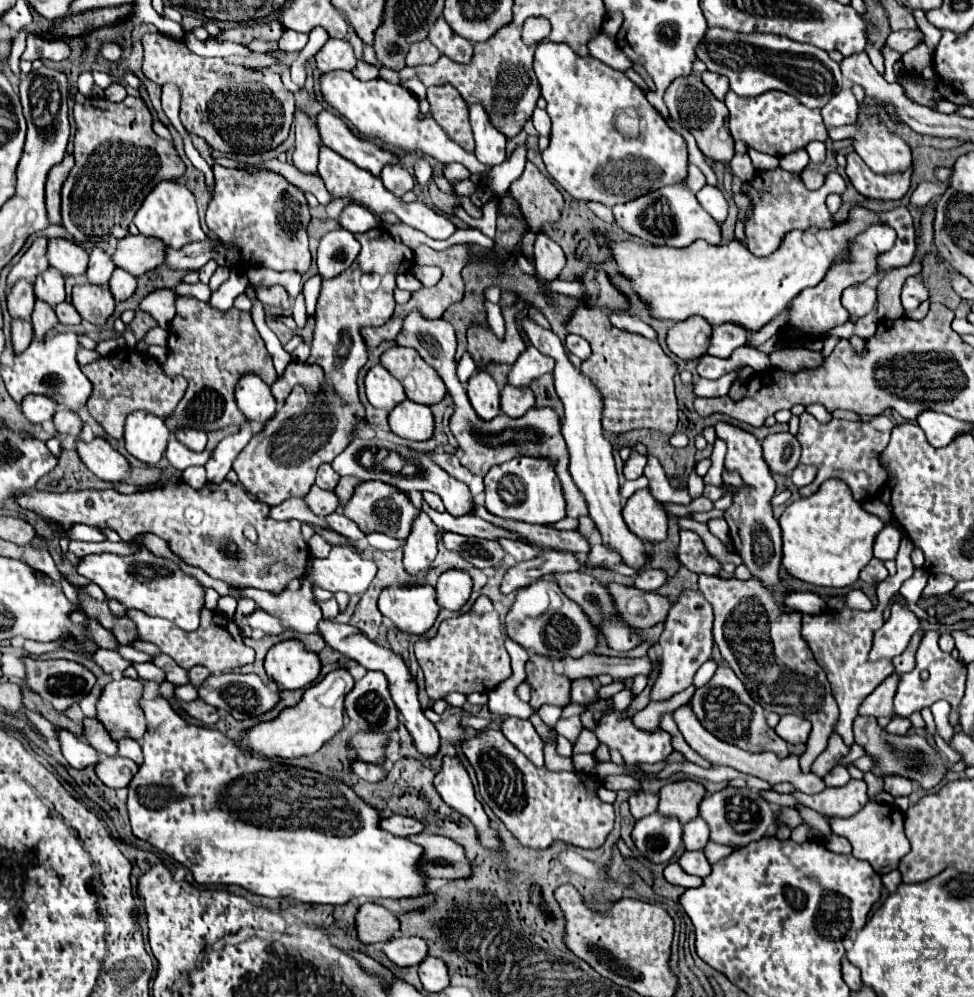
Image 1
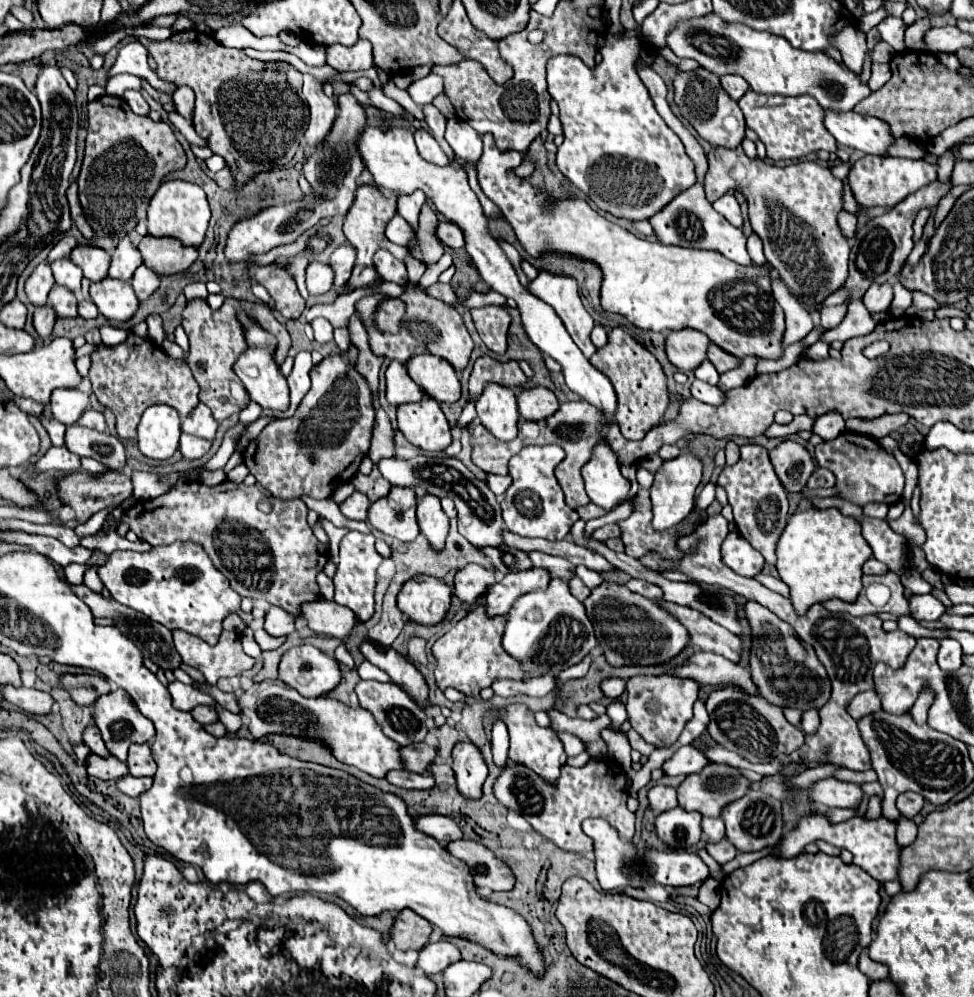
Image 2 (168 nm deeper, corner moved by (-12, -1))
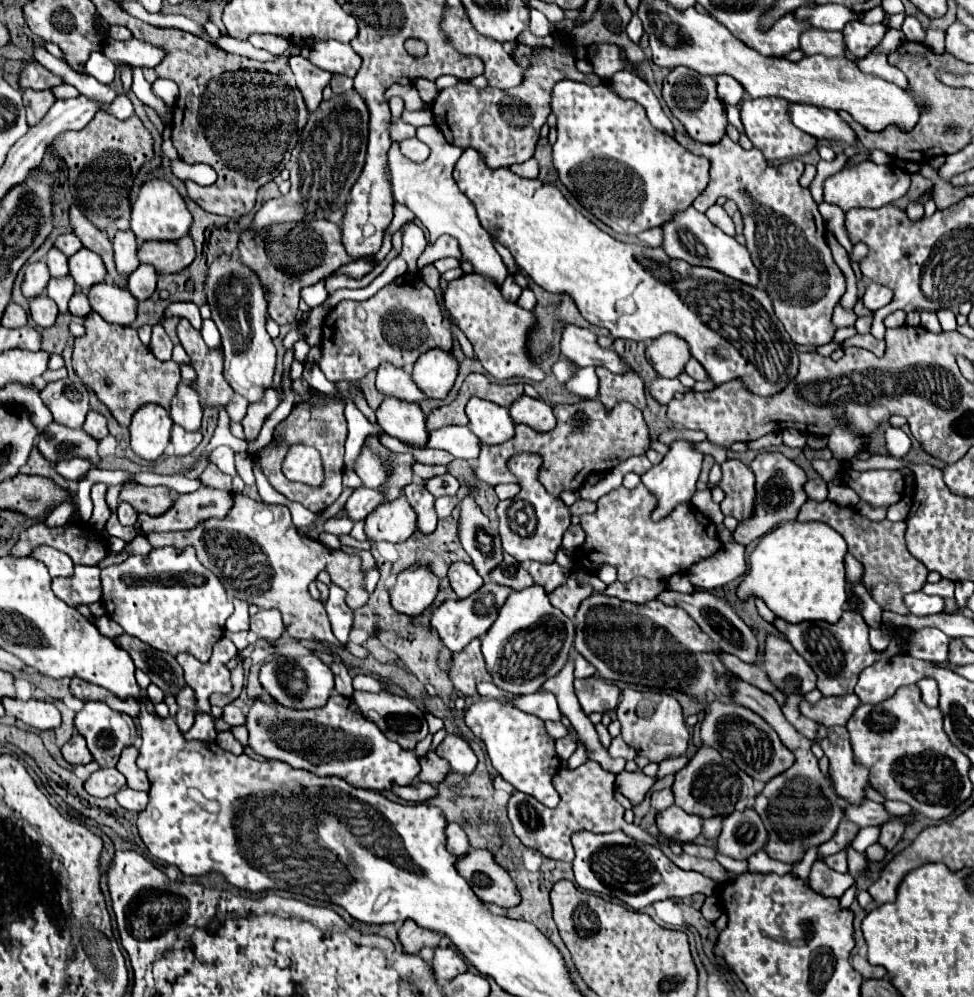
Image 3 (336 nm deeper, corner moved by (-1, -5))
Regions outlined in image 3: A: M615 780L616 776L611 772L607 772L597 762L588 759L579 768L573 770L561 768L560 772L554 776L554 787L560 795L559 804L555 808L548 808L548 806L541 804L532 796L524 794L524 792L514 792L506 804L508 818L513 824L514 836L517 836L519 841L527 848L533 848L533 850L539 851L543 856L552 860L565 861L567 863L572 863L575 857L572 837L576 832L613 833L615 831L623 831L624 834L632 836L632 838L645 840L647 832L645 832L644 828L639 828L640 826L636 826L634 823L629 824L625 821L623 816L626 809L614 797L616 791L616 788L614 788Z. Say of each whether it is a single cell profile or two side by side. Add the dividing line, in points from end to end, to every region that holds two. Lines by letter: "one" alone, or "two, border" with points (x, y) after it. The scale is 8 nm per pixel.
A: one

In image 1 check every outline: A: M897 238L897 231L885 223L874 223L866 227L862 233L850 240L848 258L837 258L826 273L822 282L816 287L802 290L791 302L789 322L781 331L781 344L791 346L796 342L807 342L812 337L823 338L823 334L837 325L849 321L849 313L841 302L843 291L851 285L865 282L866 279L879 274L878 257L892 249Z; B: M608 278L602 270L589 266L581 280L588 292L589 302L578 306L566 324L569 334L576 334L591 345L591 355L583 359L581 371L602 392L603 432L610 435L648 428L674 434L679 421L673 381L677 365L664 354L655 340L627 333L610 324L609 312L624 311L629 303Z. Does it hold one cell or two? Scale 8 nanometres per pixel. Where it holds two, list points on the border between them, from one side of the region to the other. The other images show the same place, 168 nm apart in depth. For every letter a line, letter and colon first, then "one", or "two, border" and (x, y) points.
A: one
B: one

